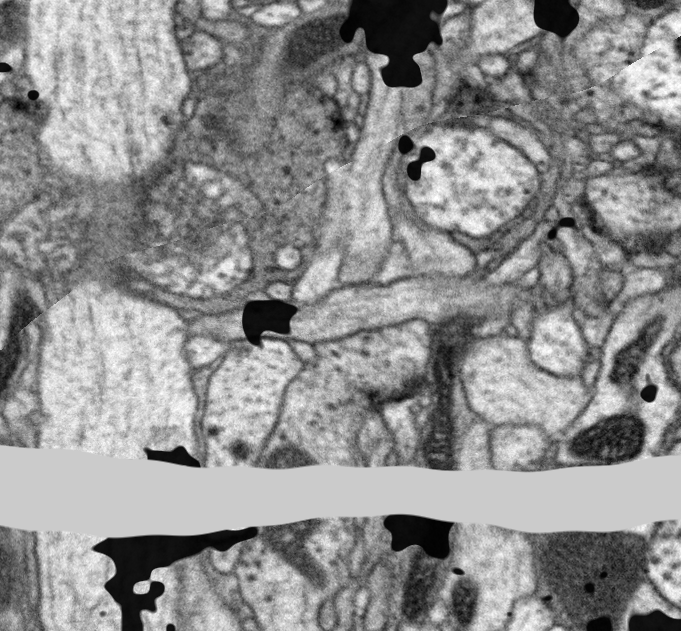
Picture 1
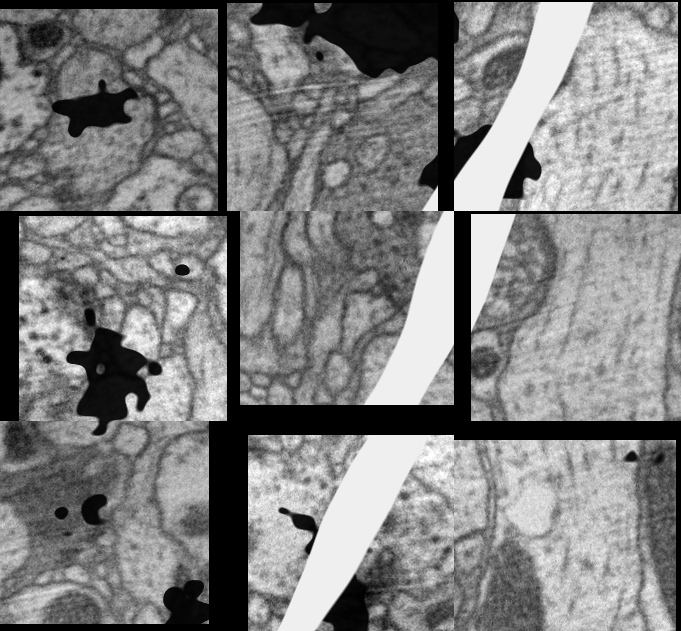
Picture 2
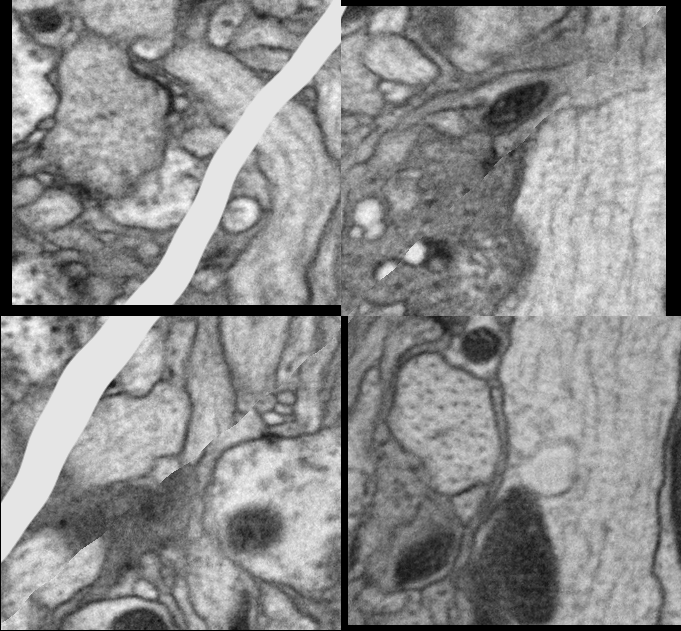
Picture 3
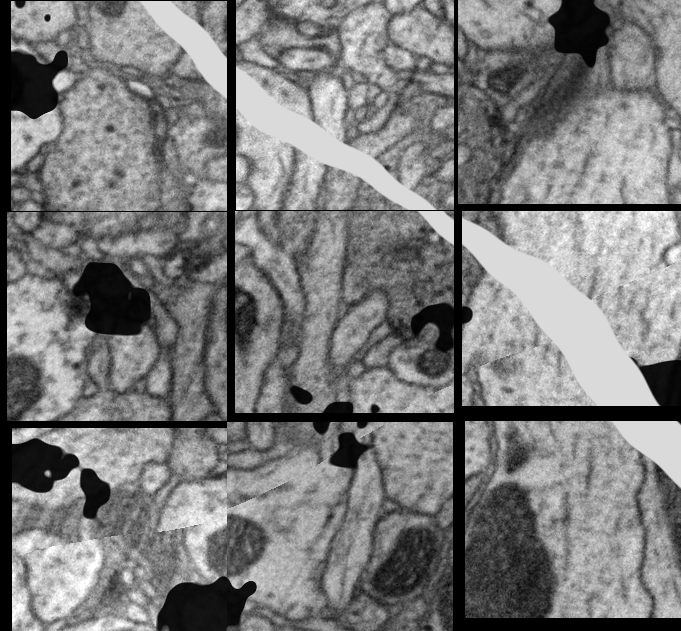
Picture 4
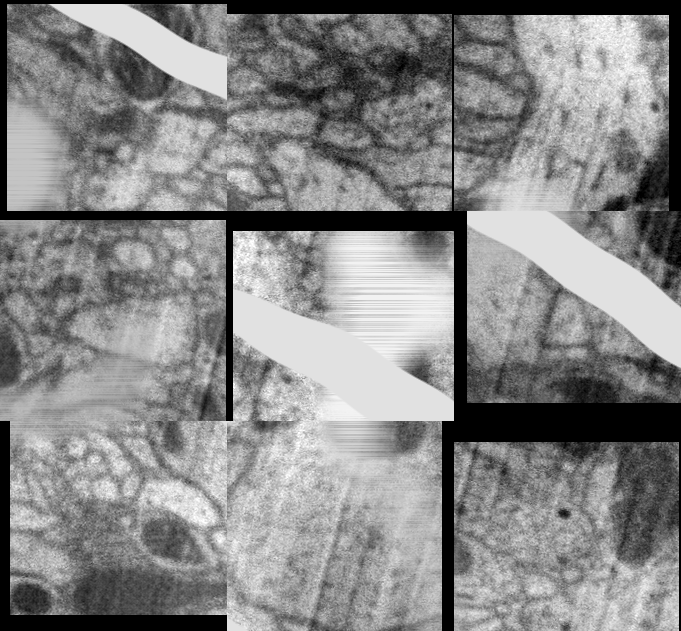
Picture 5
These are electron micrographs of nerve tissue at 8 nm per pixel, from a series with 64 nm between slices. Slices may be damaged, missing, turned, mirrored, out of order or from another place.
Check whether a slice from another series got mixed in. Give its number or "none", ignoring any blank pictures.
5

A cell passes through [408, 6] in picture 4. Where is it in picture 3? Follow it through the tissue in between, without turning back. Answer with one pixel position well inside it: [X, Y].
[391, 19]

